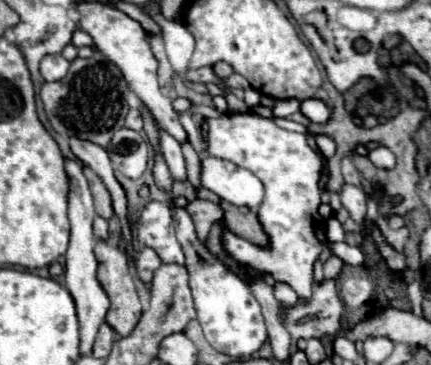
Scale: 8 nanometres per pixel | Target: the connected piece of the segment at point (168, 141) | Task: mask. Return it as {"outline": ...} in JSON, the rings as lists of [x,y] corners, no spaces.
{"outline":[[[148,114],[148,116],[150,116],[150,120],[152,120],[152,124],[156,124],[156,132],[158,132],[158,136],[160,136],[160,154],[164,156],[164,160],[166,160],[172,176],[178,178],[178,180],[186,180],[186,168],[184,168],[184,158],[182,158],[180,142],[178,142],[172,134],[168,134],[168,132],[158,124],[158,120],[156,120],[152,114]]]}

